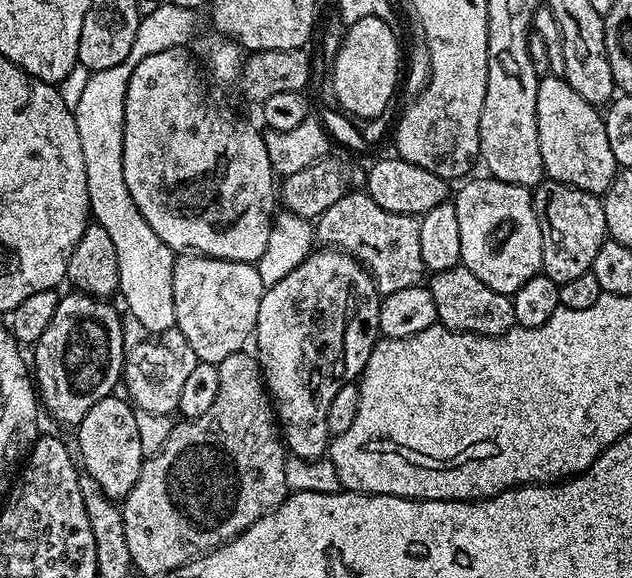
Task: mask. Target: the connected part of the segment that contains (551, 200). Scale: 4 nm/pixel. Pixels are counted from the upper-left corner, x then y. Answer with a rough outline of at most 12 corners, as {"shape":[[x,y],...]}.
{"shape":[[549,179],[533,199],[542,275],[591,271],[608,239],[602,199]]}

